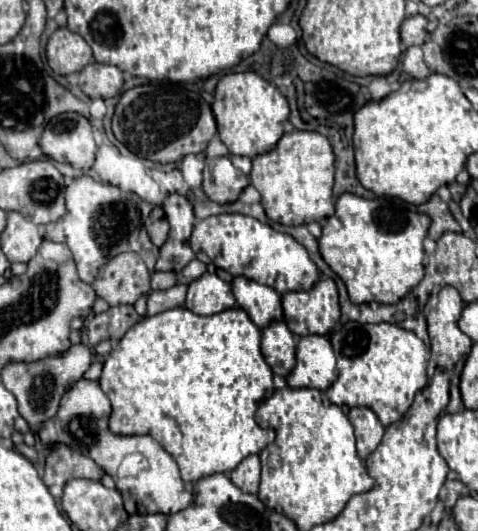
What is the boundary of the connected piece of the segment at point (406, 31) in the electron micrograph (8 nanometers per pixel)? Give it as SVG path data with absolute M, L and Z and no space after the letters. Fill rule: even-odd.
M408 16L400 28L400 36L402 36L402 44L404 46L422 46L428 38L428 20L424 16Z

